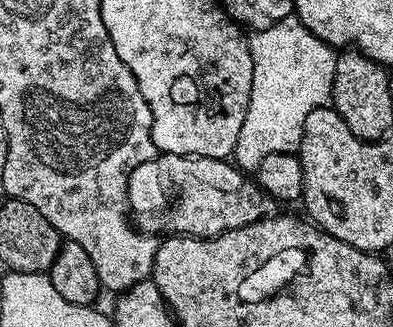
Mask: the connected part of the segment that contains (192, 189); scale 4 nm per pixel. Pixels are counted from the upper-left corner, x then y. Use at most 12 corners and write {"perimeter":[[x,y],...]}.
{"perimeter":[[221,157],[133,167],[139,232],[216,237],[277,213]]}

